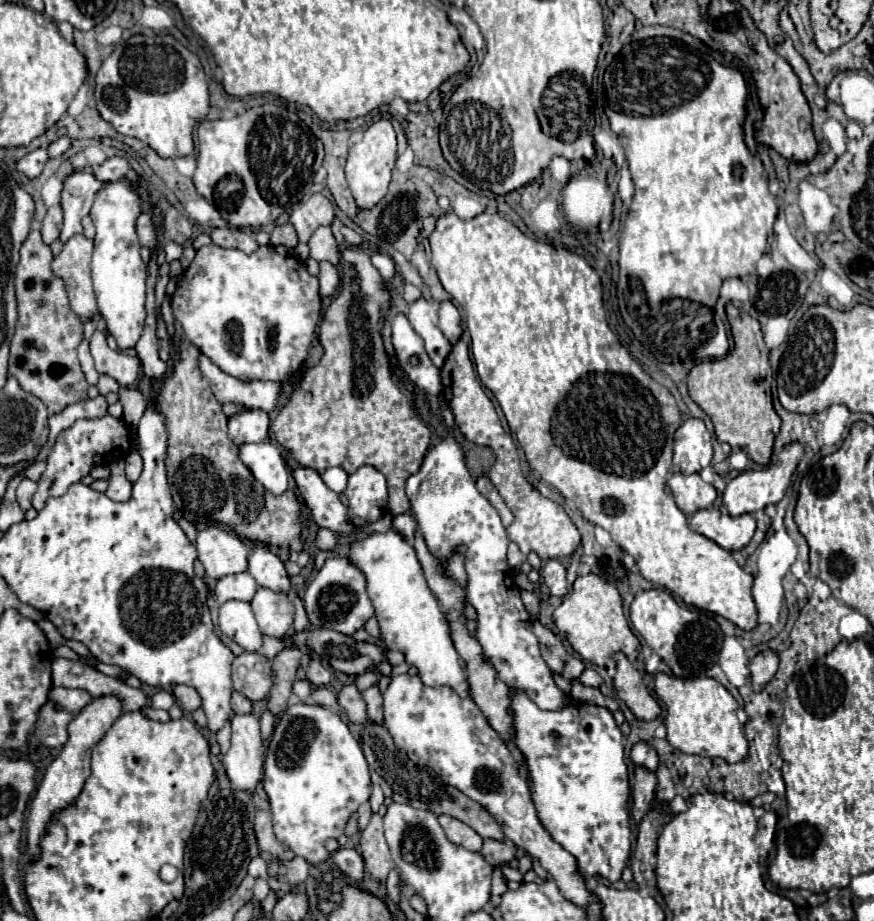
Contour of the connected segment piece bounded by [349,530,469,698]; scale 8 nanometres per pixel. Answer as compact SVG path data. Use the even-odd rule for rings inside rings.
M395 530L385 534L369 534L351 546L349 558L367 576L367 592L375 606L375 616L381 626L383 644L389 650L405 654L407 664L419 668L419 678L425 686L451 686L459 696L469 696L469 682L449 636L447 620L431 594L415 548Z

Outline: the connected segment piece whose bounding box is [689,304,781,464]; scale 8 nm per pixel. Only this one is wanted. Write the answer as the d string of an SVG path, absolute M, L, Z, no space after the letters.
M727 304L727 320L729 320L729 326L731 326L733 342L735 342L733 352L727 354L723 360L697 364L689 372L689 394L691 394L693 402L697 402L705 410L705 414L711 418L711 422L715 426L715 434L721 442L727 442L733 448L737 446L737 448L745 450L745 454L751 460L755 460L757 464L769 464L774 444L773 435L775 436L779 432L781 419L773 410L773 404L771 404L771 384L767 382L767 374L771 374L771 368L769 368L769 362L767 362L767 350L761 342L759 324L757 324L755 318L737 310L733 304Z

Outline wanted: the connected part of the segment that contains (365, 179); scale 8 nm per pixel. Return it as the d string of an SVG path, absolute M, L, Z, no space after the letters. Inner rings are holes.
M379 120L379 122L371 124L365 130L363 140L359 140L357 144L353 144L349 148L345 176L347 176L349 190L359 208L373 208L387 194L395 158L397 158L397 140L395 140L395 130L389 120Z

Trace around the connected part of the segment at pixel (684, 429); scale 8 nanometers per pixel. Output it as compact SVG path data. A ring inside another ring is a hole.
M699 418L685 420L675 432L673 464L683 474L693 474L693 472L699 472L701 468L709 466L711 458L713 458L711 434L705 428L703 420L699 420Z

